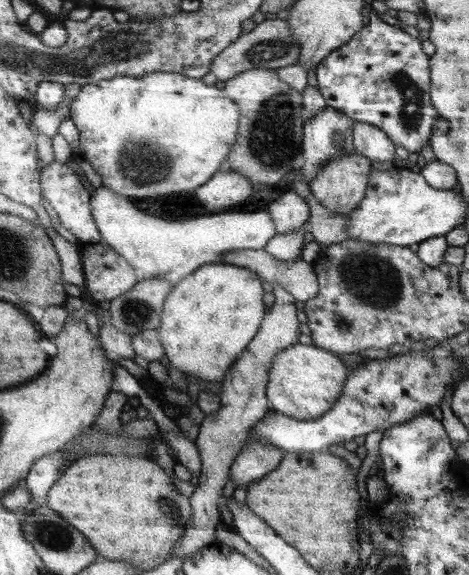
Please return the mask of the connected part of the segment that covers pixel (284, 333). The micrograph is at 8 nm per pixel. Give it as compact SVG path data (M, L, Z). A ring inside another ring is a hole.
M278 284L273 285L275 303L266 312L265 321L262 322L258 336L250 342L247 349L233 363L229 371L226 371L221 381L222 392L220 396L220 408L211 414L205 414L205 418L199 424L199 434L194 441L197 445L201 468L198 485L190 498L193 503L193 517L190 521L184 537L177 543L173 557L187 557L196 553L204 546L208 546L216 539L214 532L216 525L225 518L225 512L221 501L222 490L230 480L230 468L237 456L237 449L245 441L247 433L258 423L270 410L266 395L269 380L269 369L273 357L283 349L298 342L300 335L300 321L296 318L297 299L285 288Z

